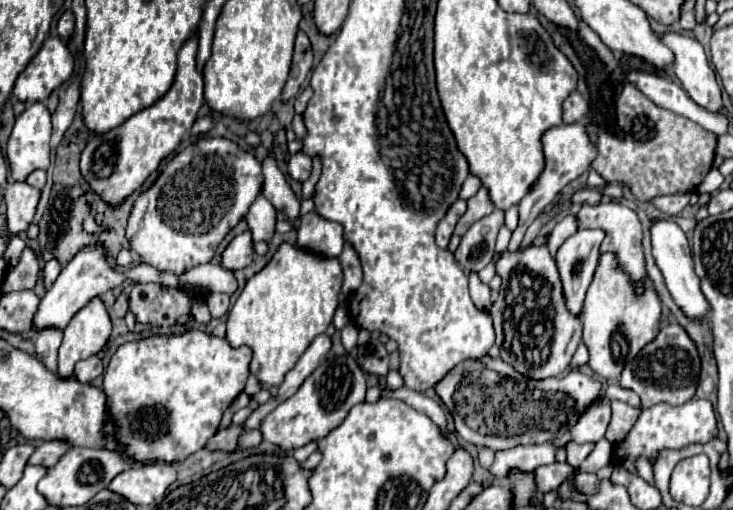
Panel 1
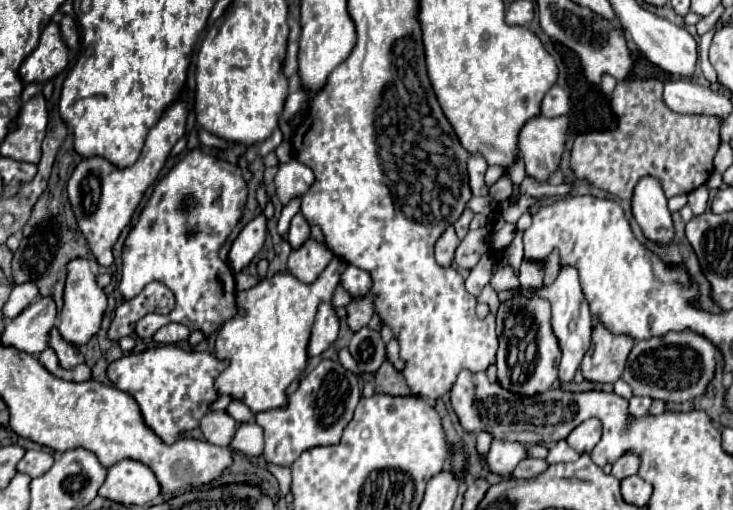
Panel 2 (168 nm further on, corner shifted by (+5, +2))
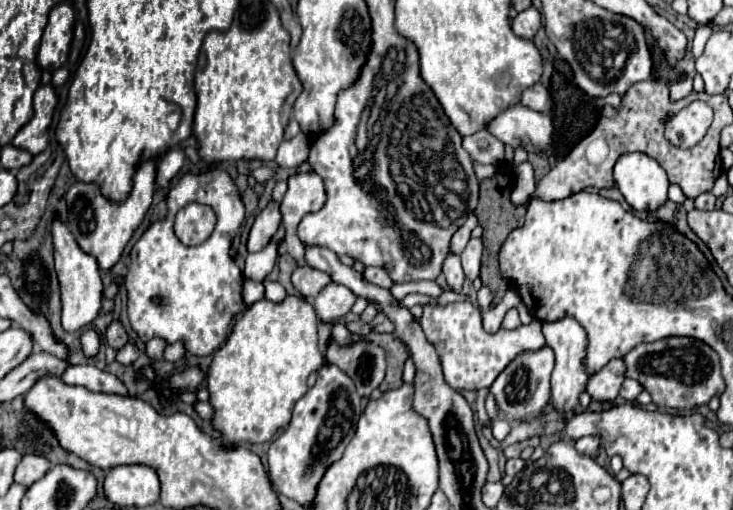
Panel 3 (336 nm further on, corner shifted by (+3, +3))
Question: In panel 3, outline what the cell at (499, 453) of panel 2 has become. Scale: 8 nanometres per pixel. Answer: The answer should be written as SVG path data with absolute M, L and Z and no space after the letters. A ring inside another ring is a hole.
M497 419L493 423L493 437L497 441L503 441L509 435L509 431L511 431L511 427L509 427L509 421L507 419Z

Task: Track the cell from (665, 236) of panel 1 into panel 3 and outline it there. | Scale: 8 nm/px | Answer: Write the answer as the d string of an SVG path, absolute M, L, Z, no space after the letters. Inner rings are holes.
M627 153L617 159L613 173L619 191L635 211L657 211L667 203L669 179L655 159Z

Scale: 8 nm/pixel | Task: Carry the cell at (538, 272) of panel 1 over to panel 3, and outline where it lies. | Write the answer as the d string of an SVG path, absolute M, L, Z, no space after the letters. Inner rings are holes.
M543 345L537 351L523 351L521 355L517 355L491 385L491 393L495 395L499 411L509 421L525 421L527 417L537 415L551 397L553 367L555 367L555 353L547 345Z

